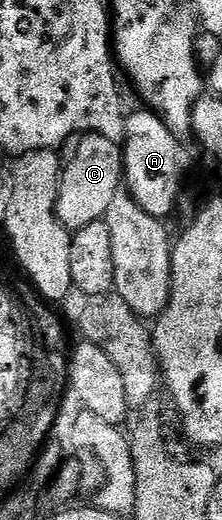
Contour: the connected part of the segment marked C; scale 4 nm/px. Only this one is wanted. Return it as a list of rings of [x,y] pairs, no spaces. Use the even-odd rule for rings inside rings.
[[[99,134],[76,137],[69,150],[69,157],[66,155],[63,160],[61,184],[57,187],[57,217],[64,228],[76,230],[102,219],[107,206],[111,206],[111,198],[122,191],[123,152],[118,141]]]

